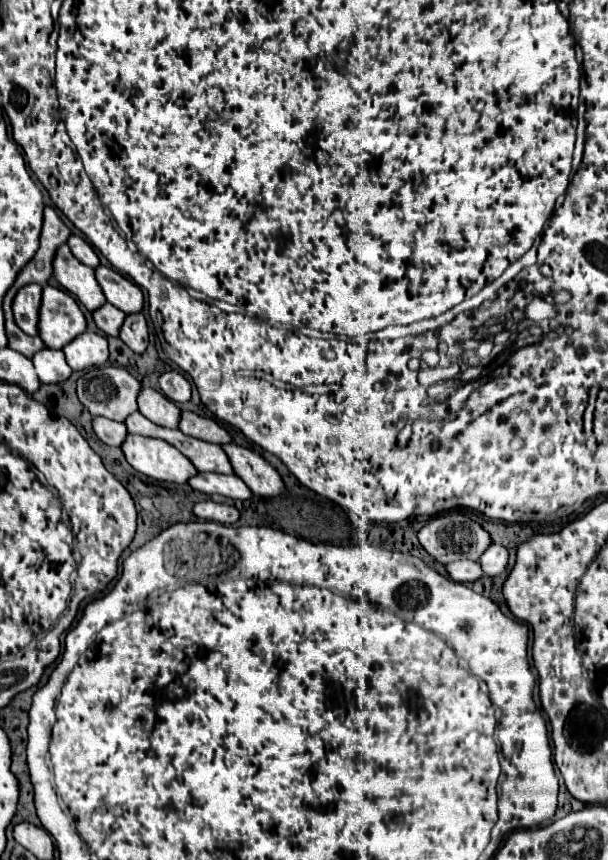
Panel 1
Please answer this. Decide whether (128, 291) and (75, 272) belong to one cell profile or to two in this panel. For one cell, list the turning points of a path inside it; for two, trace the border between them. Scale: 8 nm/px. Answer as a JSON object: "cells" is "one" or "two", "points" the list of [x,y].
{"cells":"two","points":[[94,269],[96,280],[98,281],[98,284],[100,285],[100,288],[102,289],[104,296],[106,297],[107,303]]}

